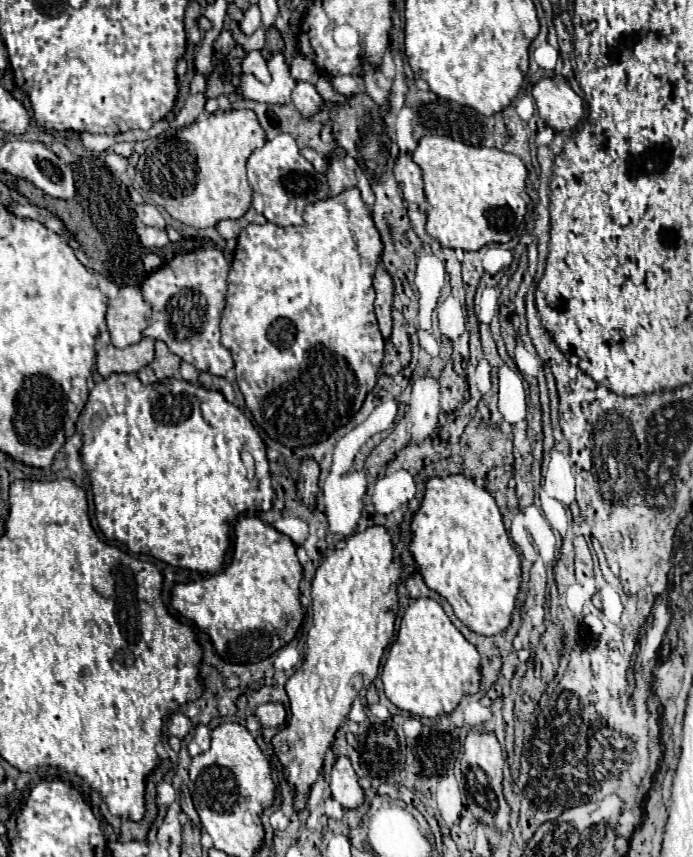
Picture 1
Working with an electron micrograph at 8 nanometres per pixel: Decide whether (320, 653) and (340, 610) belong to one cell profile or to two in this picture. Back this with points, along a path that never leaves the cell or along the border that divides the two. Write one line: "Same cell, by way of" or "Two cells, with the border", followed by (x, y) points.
Same cell, by way of (330, 610)

